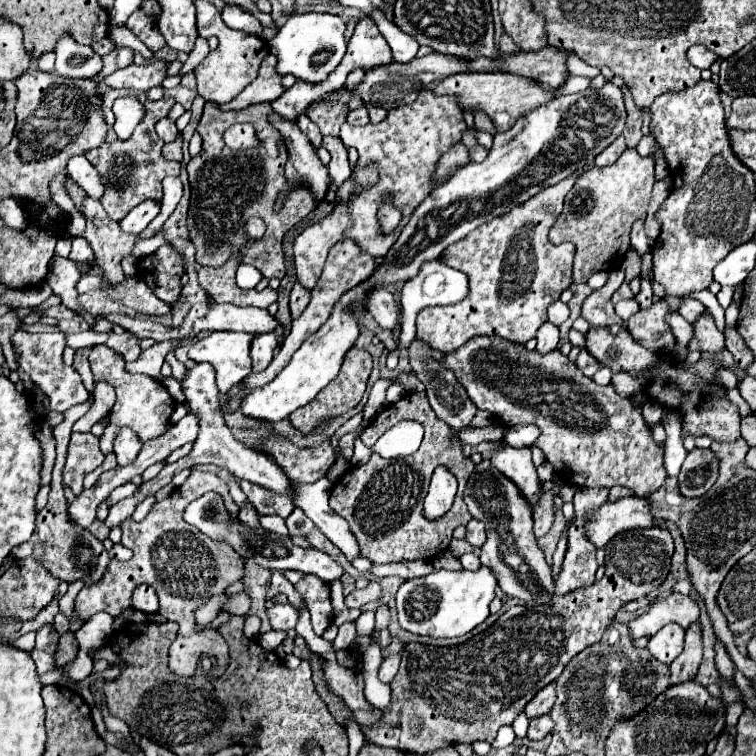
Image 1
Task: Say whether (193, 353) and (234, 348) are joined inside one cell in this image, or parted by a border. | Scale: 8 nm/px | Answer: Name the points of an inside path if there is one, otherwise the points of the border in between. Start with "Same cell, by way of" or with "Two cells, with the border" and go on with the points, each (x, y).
Same cell, by way of (214, 352)

